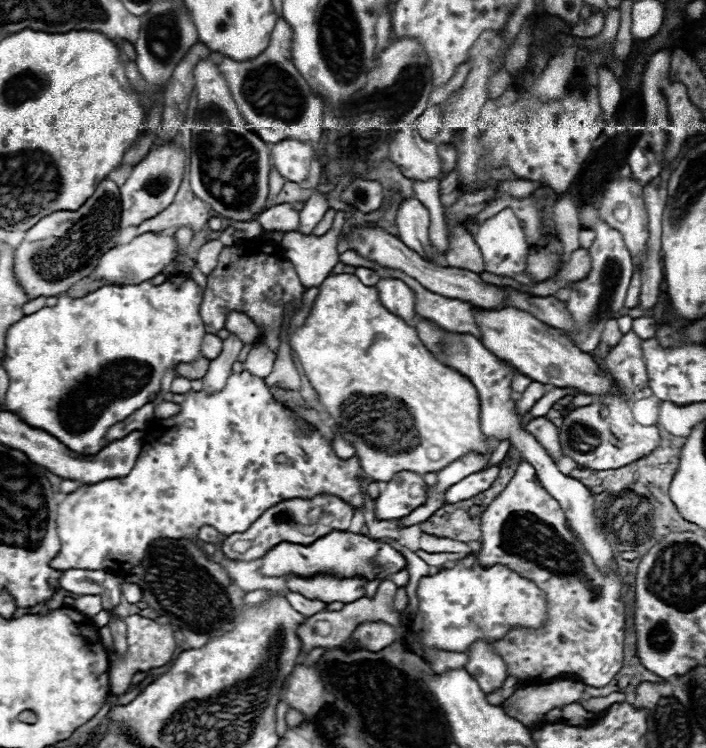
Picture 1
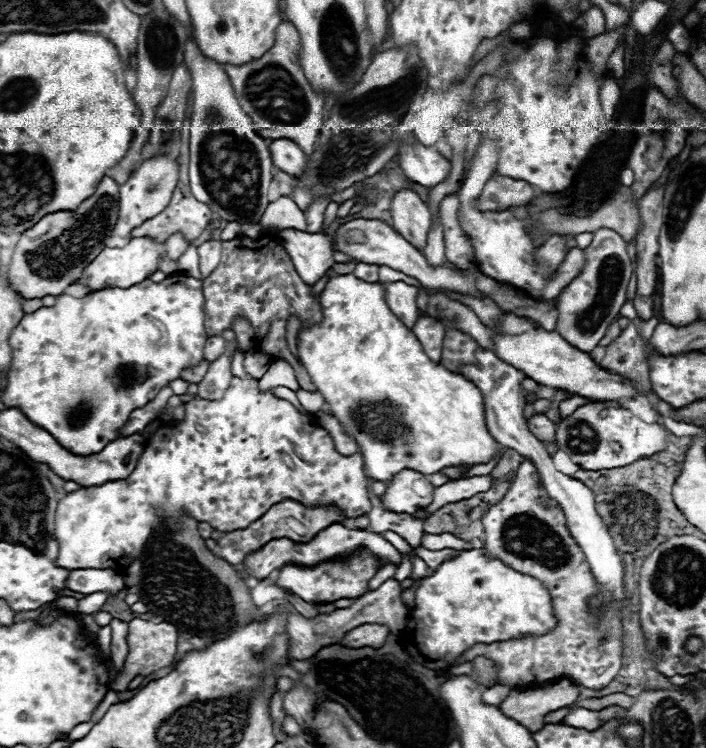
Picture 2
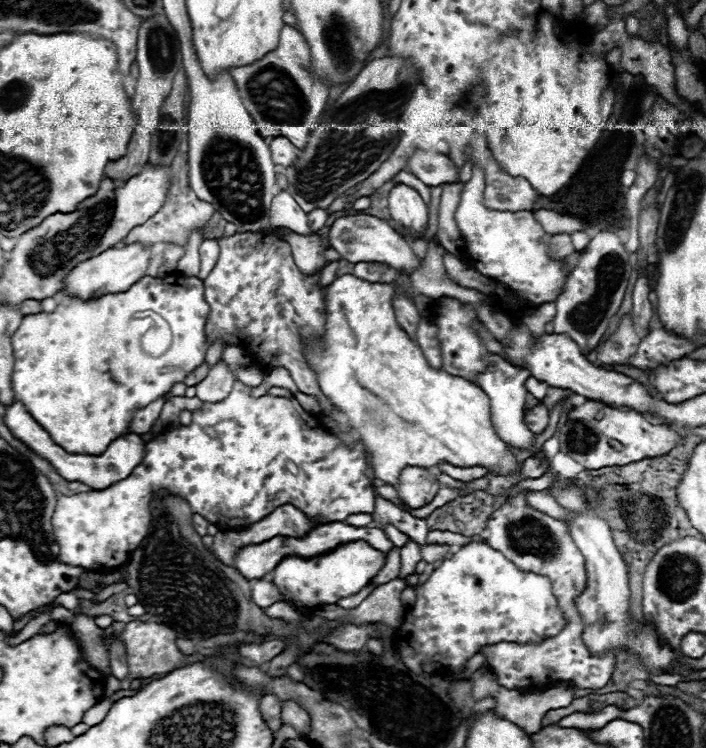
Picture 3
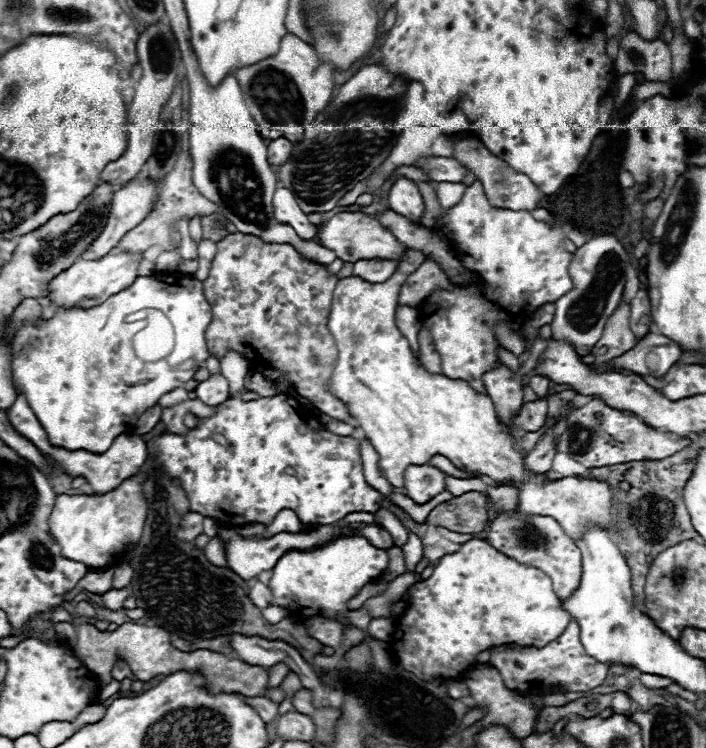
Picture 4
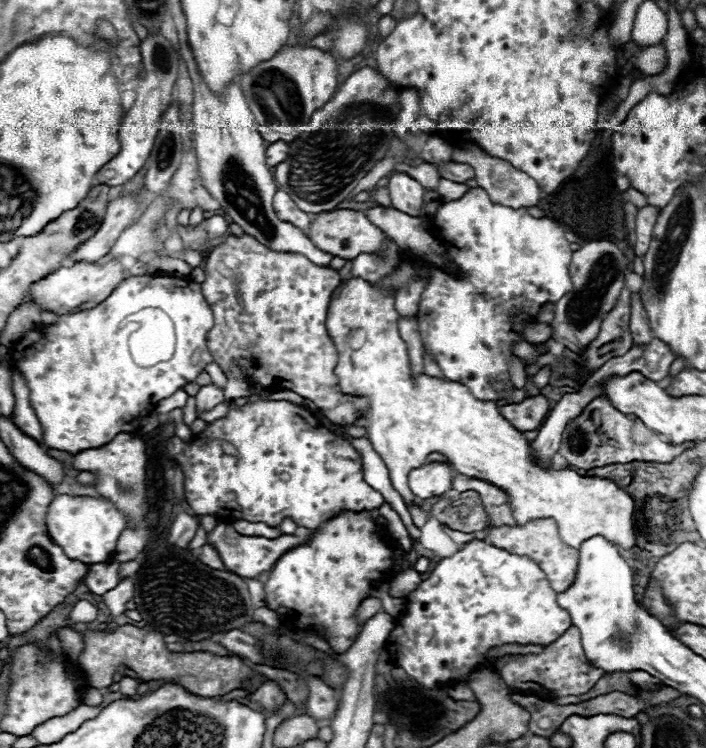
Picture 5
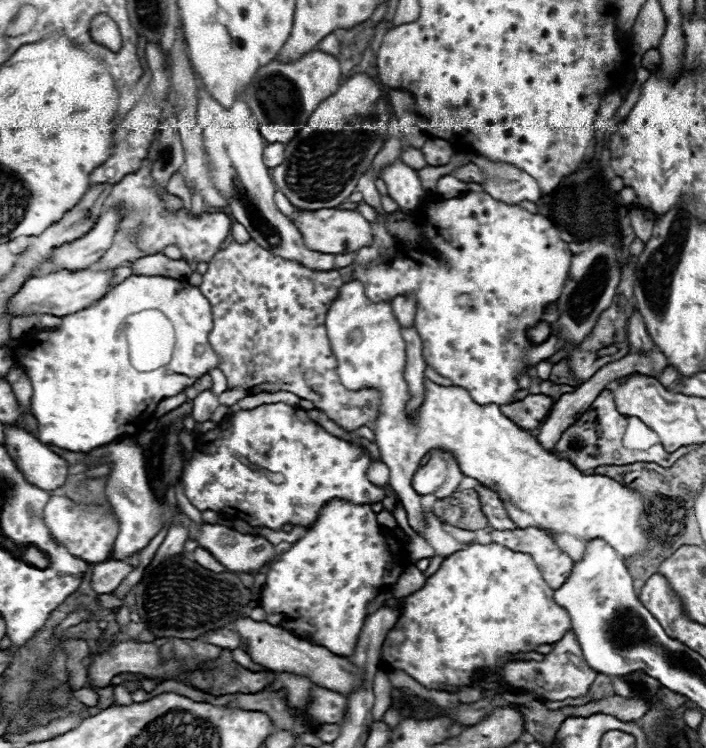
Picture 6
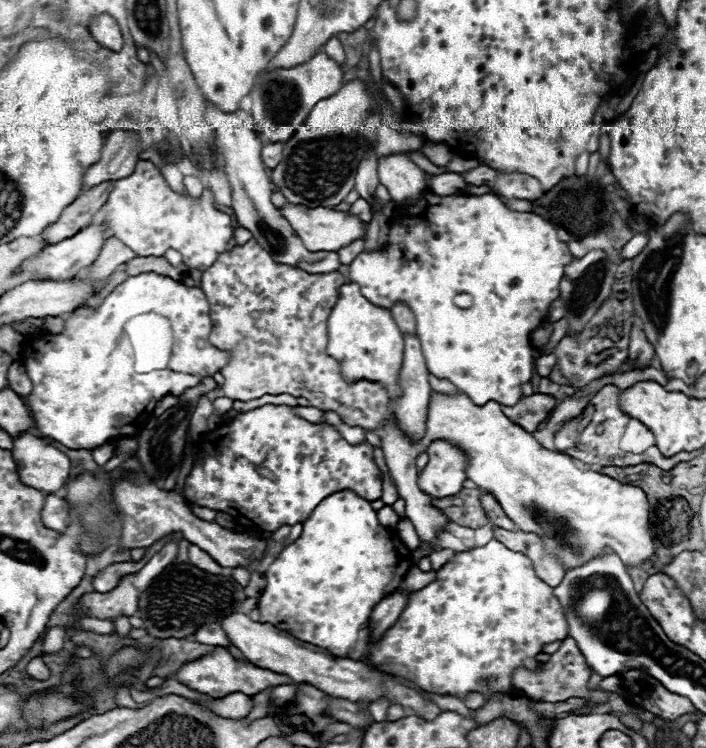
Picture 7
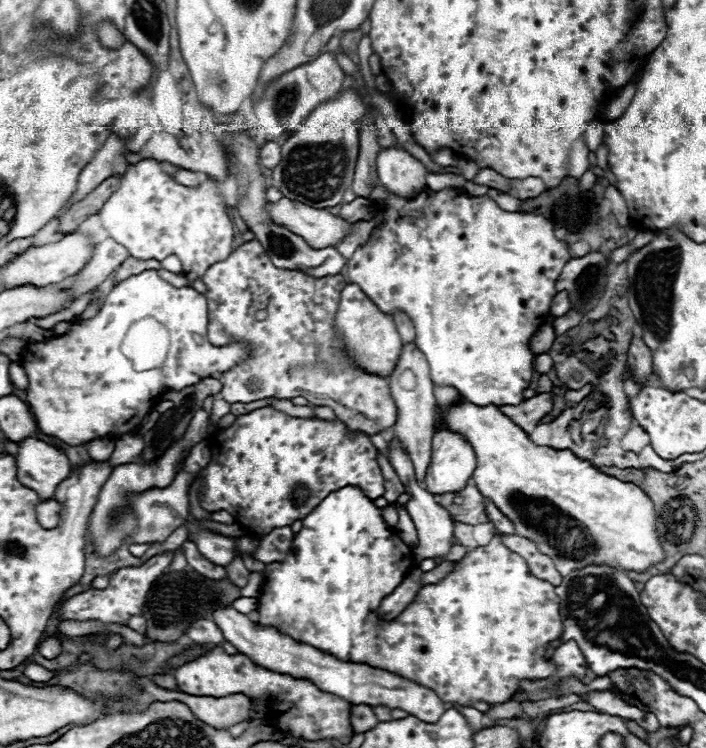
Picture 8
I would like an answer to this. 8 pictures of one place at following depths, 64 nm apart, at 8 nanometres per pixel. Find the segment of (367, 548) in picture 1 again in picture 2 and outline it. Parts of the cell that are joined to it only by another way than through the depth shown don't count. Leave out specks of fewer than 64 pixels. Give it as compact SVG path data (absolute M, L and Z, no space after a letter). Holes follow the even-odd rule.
M332 524L326 530L318 532L308 544L294 544L292 540L272 540L264 548L260 548L252 556L248 556L244 560L244 566L246 566L246 570L252 576L256 576L256 578L268 578L270 572L280 570L286 564L318 566L320 562L328 562L328 560L336 560L336 558L346 558L352 552L356 552L358 548L368 548L380 560L380 566L384 566L384 564L396 564L398 566L402 562L400 552L388 540L384 540L380 534L374 534L374 532L368 532L368 530L348 530L346 526Z

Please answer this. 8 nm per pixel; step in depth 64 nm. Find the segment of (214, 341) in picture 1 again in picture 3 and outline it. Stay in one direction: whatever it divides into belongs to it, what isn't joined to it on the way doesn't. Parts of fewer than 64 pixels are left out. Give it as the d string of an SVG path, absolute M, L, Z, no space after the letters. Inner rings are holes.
M210 342L210 346L208 346L208 352L206 352L206 364L216 364L220 358L222 358L222 352L224 352L224 344L222 342Z

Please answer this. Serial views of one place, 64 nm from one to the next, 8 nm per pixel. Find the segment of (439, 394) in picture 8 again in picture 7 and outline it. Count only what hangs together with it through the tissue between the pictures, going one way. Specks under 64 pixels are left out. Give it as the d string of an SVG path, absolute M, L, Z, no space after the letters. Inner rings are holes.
M428 374L428 380L430 380L430 386L434 388L434 390L438 390L438 392L446 392L446 394L454 394L458 388L452 384L452 382L448 382L448 380L440 380L440 378L436 378L436 376L432 376L432 374Z

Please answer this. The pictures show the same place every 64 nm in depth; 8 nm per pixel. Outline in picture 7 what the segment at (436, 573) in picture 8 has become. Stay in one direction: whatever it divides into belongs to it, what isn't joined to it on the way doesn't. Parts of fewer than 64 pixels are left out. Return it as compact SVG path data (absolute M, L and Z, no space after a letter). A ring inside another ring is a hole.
M412 566L412 568L408 570L408 574L404 576L404 580L400 582L398 590L416 592L416 590L424 588L426 584L430 584L434 578L436 578L436 572L434 572L434 570L432 570L432 572L422 572L422 570L418 570L416 566Z

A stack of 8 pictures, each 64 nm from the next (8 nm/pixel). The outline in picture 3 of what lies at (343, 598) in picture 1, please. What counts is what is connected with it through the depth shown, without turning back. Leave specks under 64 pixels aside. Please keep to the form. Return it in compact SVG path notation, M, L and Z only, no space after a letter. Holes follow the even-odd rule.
M350 542L344 546L338 546L336 550L302 560L296 556L284 558L276 568L274 568L274 584L280 588L284 594L286 602L292 602L298 608L316 608L324 604L336 604L340 598L358 594L364 586L370 584L370 580L378 574L378 570L384 566L386 556L378 550L374 550L366 542Z

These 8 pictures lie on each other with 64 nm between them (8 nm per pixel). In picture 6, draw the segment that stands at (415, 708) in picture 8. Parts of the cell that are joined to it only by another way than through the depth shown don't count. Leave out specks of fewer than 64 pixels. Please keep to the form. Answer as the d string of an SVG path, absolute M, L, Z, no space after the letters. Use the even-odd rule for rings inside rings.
M240 618L230 626L230 630L238 632L246 640L248 654L252 656L252 660L256 664L266 666L272 672L290 672L290 674L308 676L314 684L324 686L334 692L340 692L340 694L352 692L352 688L358 684L358 670L346 658L336 656L322 646L314 646L302 638L296 638L294 634L286 632L284 628L272 626L268 622L254 622L250 618Z

